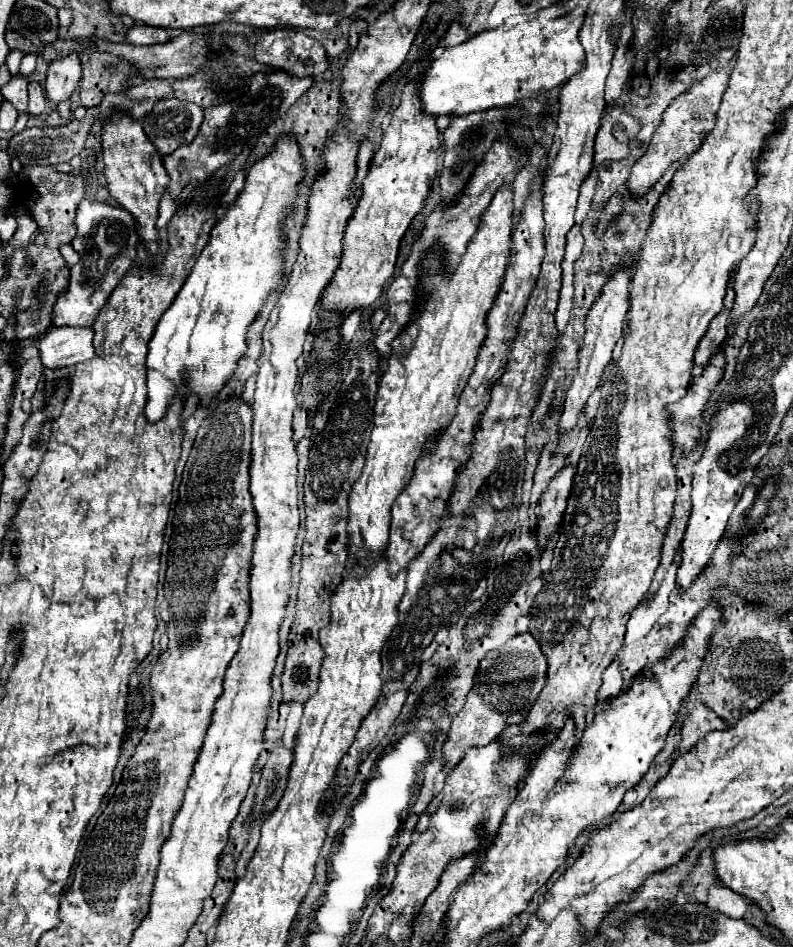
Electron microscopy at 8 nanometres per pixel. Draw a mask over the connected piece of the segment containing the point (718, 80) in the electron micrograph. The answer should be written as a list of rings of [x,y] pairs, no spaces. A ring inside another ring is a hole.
[[[730,67],[716,69],[710,75],[706,75],[704,79],[698,79],[688,91],[678,95],[672,101],[672,105],[664,111],[660,127],[656,129],[644,157],[634,163],[632,175],[630,175],[628,183],[626,183],[628,191],[634,197],[642,197],[662,177],[662,173],[668,169],[670,163],[674,163],[678,159],[686,159],[686,157],[690,157],[692,153],[698,151],[704,135],[708,131],[712,131],[712,127],[714,127],[716,111],[720,107],[724,91],[728,89],[728,79],[730,79]]]

